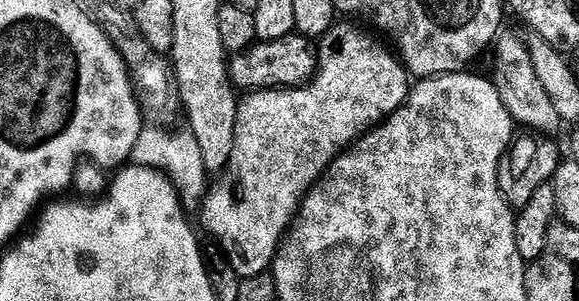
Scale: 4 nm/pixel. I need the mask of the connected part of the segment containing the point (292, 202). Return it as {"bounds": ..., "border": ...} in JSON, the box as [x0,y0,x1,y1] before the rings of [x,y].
{"bounds":[217,21,411,279],"border":[[[338,21],[320,39],[319,65],[312,82],[296,88],[259,90],[240,103],[236,150],[231,163],[232,169],[237,169],[237,199],[218,220],[217,230],[222,240],[237,253],[238,260],[243,262],[239,268],[242,279],[264,275],[264,270],[266,273],[272,267],[311,187],[340,154],[345,153],[362,134],[381,125],[409,96],[411,74],[406,63],[392,49],[389,51],[380,42],[380,37],[372,38],[363,27],[353,22],[356,21]]]}

